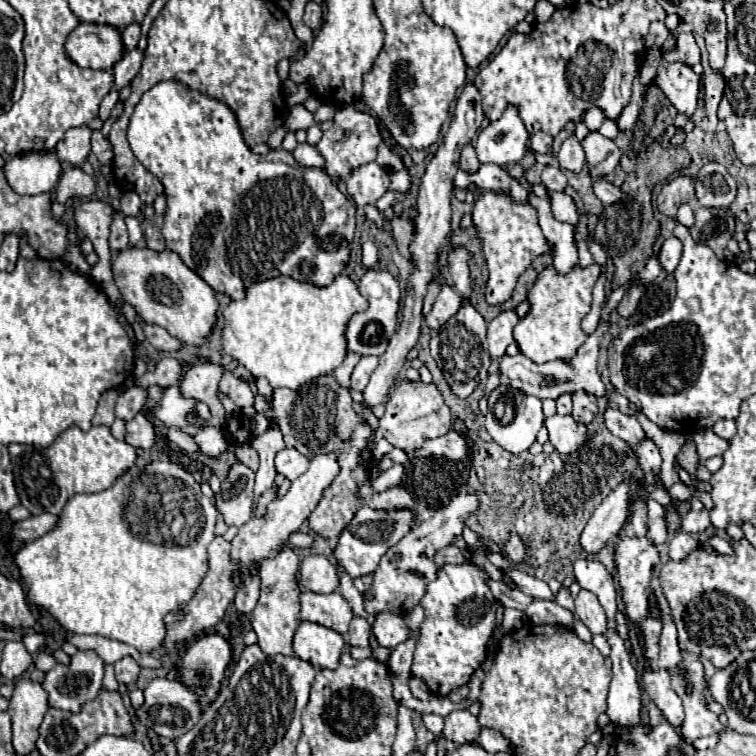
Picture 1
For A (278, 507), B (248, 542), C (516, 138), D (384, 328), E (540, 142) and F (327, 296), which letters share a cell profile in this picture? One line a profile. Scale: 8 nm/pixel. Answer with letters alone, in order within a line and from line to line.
A B
C
D
E
F

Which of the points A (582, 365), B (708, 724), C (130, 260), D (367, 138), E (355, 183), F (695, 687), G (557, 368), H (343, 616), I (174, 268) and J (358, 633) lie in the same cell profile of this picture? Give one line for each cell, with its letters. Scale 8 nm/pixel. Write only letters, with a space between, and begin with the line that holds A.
A G
B F
C I
D
E
H
J

